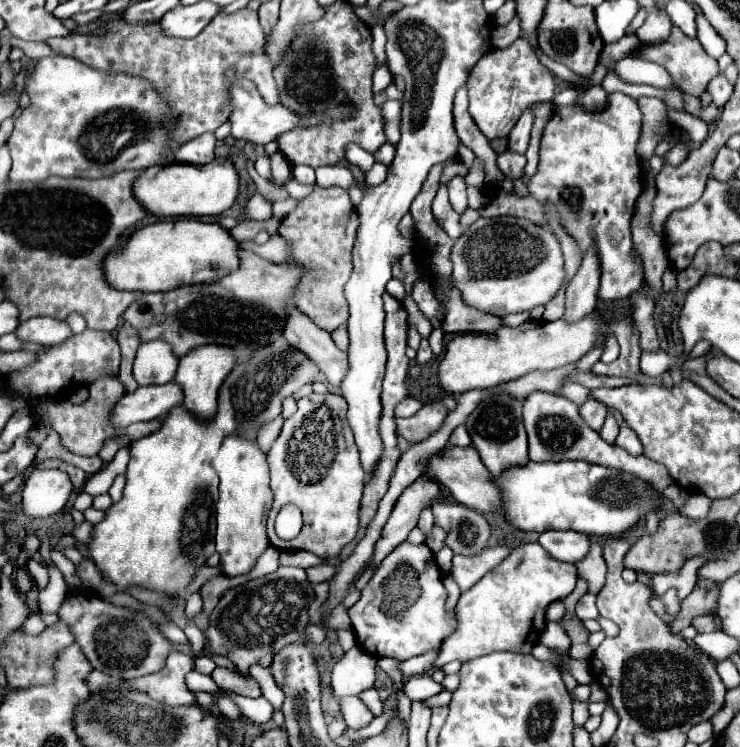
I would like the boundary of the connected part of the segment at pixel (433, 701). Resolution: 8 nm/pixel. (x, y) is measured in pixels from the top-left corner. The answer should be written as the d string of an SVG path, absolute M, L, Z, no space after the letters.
M441 691L439 695L429 697L425 703L427 703L429 707L433 707L433 705L435 705L435 707L447 707L447 705L451 703L451 695L453 695L451 691Z

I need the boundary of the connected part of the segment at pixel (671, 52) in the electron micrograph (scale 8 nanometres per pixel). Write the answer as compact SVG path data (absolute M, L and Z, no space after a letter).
M673 25L673 29L671 29L671 35L669 35L667 41L657 43L655 47L643 47L643 43L641 43L631 55L633 55L633 57L641 57L641 59L645 59L645 61L659 63L659 65L663 65L665 69L669 69L667 73L671 75L675 87L683 89L687 95L701 95L701 93L705 91L707 83L709 83L715 75L719 75L717 59L709 57L697 39L691 39L691 37L683 35L683 31L679 31L679 27L675 27L675 25Z

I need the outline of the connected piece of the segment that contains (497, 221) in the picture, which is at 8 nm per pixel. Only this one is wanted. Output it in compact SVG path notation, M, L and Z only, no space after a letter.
M481 217L451 251L453 283L479 311L503 317L549 303L565 281L563 253L551 229L519 217Z

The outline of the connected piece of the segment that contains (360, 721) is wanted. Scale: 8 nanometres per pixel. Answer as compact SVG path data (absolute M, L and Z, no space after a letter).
M359 697L339 699L339 705L341 705L347 727L351 727L351 729L367 727L371 723L371 719L373 719L373 713L369 711L369 707Z

